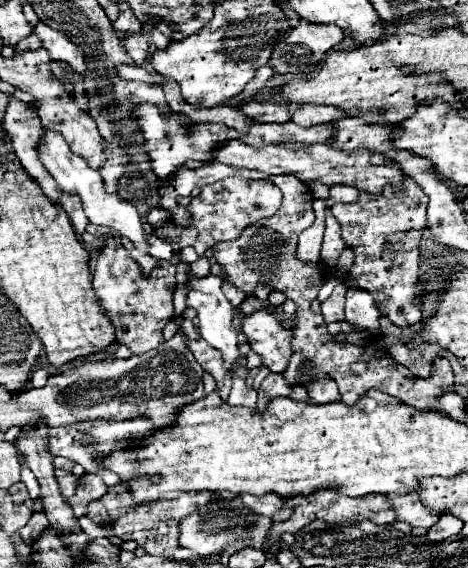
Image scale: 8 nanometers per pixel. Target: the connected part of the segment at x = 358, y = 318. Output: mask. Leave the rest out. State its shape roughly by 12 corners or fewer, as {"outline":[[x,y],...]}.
{"outline":[[347,289],[345,317],[369,333],[379,333],[373,295]]}

